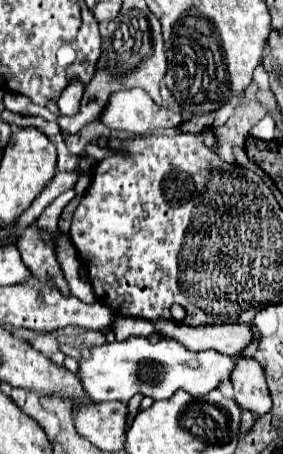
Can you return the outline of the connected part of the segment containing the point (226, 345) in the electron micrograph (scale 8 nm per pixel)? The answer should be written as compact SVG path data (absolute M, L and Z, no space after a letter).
M156 320L156 332L182 342L188 350L216 350L220 354L238 356L254 340L250 324L222 324L222 326L204 326L192 328L186 324L176 324L172 320Z

